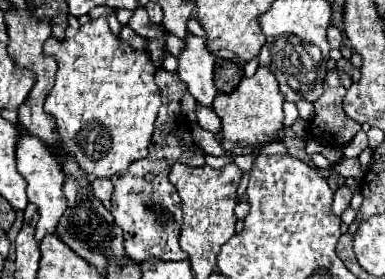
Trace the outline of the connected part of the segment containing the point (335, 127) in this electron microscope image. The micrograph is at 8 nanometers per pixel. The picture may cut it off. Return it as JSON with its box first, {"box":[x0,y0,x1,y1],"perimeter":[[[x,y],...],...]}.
{"box":[311,68,361,148],"perimeter":[[[335,68],[323,82],[323,90],[325,90],[323,96],[313,102],[315,116],[311,120],[313,122],[311,134],[337,148],[349,144],[353,136],[361,130],[361,124],[351,120],[341,106],[343,96],[351,84],[353,84],[351,76]]]}

